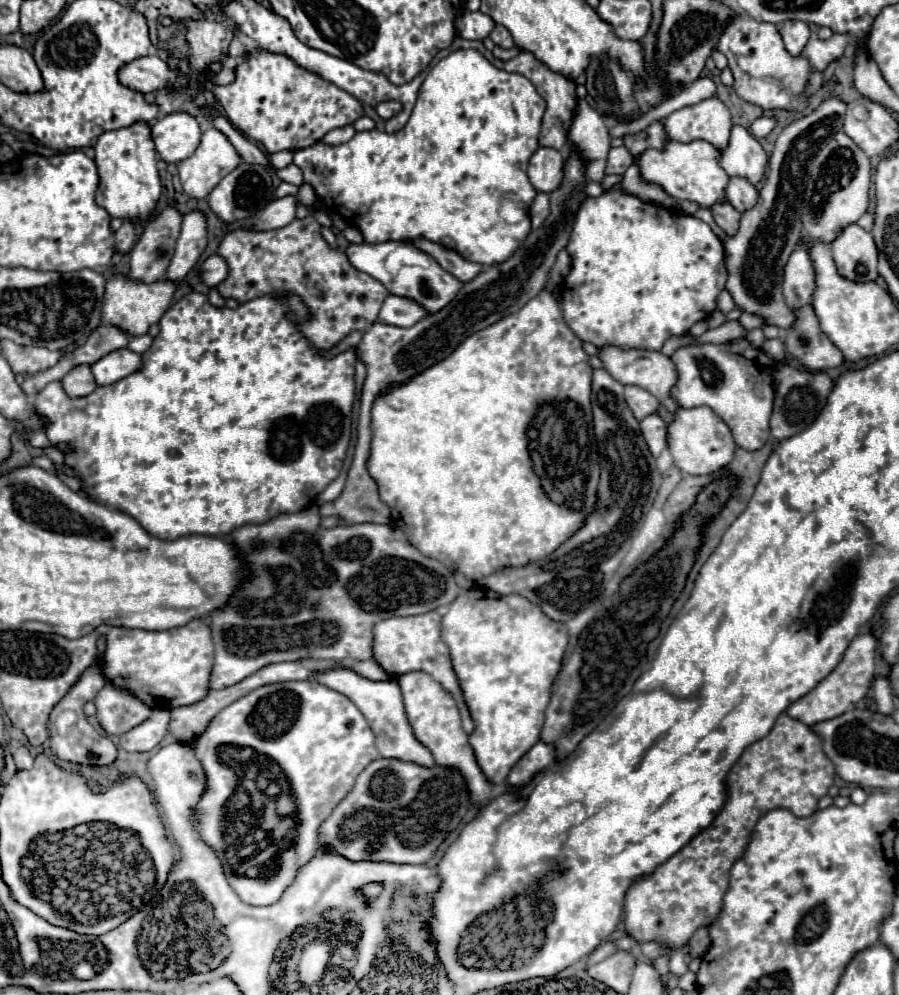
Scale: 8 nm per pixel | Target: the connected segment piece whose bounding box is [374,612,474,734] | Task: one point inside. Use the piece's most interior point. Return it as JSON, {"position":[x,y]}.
{"position":[401,645]}

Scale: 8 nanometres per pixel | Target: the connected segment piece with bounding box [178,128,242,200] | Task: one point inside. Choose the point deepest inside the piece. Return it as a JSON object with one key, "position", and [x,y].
{"position":[215,157]}

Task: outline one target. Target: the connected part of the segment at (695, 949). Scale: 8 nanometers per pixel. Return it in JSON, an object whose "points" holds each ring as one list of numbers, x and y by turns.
{"points":[[708,928,696,930,696,934,690,940,690,956,702,958,706,954,706,950,710,948,710,944,712,944,712,940,710,940,710,934,708,934]]}

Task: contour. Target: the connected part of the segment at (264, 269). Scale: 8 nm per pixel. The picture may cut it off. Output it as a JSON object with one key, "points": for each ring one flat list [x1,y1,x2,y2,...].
{"points":[[314,216,294,220,284,228,270,232,254,232,250,228,230,232,218,254,228,262,230,274,218,286,224,298,248,302,266,294,294,292,300,294,312,310,312,320,302,326,304,336,318,348,332,348,354,330,368,330,382,308,388,290,372,276,358,272,338,248,330,248,320,234,320,224]]}

